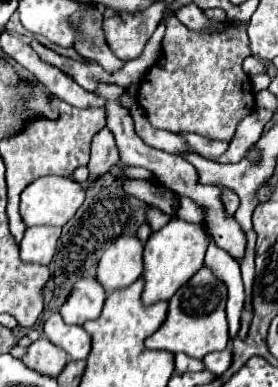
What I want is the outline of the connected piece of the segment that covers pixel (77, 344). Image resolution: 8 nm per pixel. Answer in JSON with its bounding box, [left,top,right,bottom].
[43,313,91,361]

